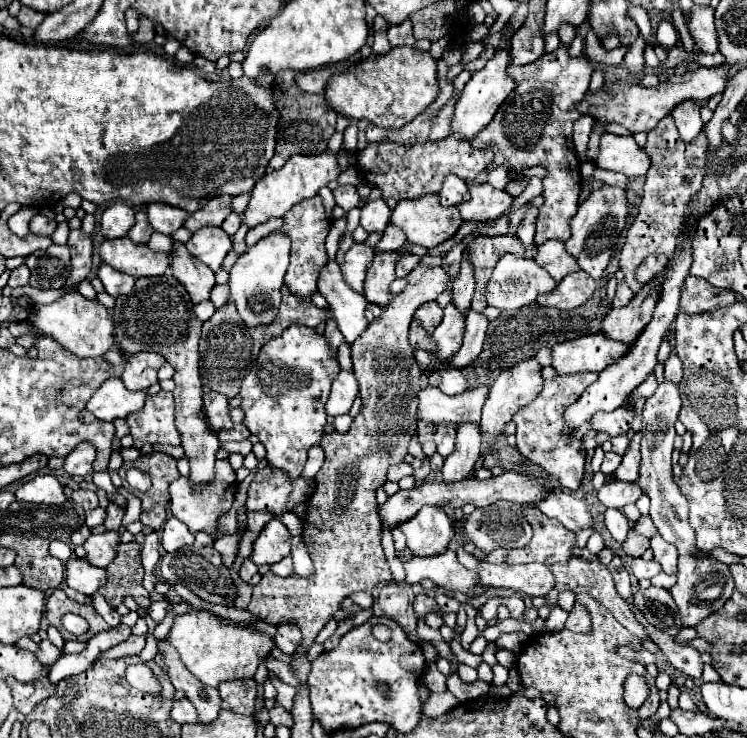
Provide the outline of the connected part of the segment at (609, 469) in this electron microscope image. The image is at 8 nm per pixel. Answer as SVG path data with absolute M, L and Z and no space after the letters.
M614 451L606 453L606 455L604 455L604 463L602 463L602 471L604 471L604 473L614 473L614 471L618 469L620 461L622 461L622 457L616 455Z

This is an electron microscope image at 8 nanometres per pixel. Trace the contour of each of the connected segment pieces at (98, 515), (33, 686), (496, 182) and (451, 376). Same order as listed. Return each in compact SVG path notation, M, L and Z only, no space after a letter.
M96 507L94 511L86 513L86 525L88 525L90 529L92 529L92 527L96 527L96 525L102 525L104 517L106 517L106 511L104 511L102 507Z
M8 677L6 683L14 695L14 709L18 709L18 713L22 715L32 713L40 701L44 701L54 693L54 685L50 685L44 679L22 683L22 681L16 681L14 677Z
M500 166L494 169L488 175L488 183L497 189L505 189L507 186L507 181L509 177L506 175L508 173L508 168L506 166Z
M448 371L442 379L442 387L440 391L446 393L446 395L456 395L456 393L464 393L464 391L470 391L470 389L476 389L478 385L470 385L470 381L460 373L460 371Z

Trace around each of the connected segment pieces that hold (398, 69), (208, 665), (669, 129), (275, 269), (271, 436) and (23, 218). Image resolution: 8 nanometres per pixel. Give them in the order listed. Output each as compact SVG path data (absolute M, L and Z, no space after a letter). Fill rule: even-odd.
M394 47L386 55L370 55L326 85L326 99L334 111L350 119L368 119L382 129L400 129L438 97L438 63L428 51Z
M192 609L190 613L174 617L168 643L178 651L184 667L208 687L218 687L224 681L254 677L260 659L274 647L270 635L256 633L236 623L220 623L214 613L204 609Z
M668 115L648 133L646 153L648 153L652 165L646 175L644 197L642 197L638 215L634 217L634 221L628 229L626 243L620 253L620 271L624 273L626 285L634 293L640 293L644 287L636 279L634 271L650 253L663 253L669 259L674 255L678 225L682 225L690 199L702 187L702 179L704 179L704 171L706 171L706 167L704 167L706 165L706 135L698 135L698 139L684 143L676 131L674 119Z
M274 231L268 237L262 237L234 263L228 279L230 301L236 305L242 321L248 327L270 325L274 321L282 301L280 287L284 285L284 273L288 269L288 255L290 255L290 239L284 233Z
M292 325L280 337L270 339L262 347L256 367L242 381L242 387L238 393L242 397L240 409L244 411L242 423L266 447L266 461L272 467L288 471L288 475L292 475L292 479L302 475L302 469L304 469L306 457L308 457L308 449L322 439L326 417L328 417L324 405L328 401L330 385L338 377L338 371L340 371L340 365L336 361L336 355L324 341L324 335L318 335L310 327Z
M22 207L18 213L14 213L10 219L8 219L8 229L18 235L18 237L26 237L28 235L28 223L30 219L38 213L36 207Z

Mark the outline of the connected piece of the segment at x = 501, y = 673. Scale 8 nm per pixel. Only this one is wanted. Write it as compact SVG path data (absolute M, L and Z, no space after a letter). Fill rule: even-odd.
M496 664L492 667L493 671L493 681L492 685L495 687L501 687L506 684L508 679L509 670L500 664Z

